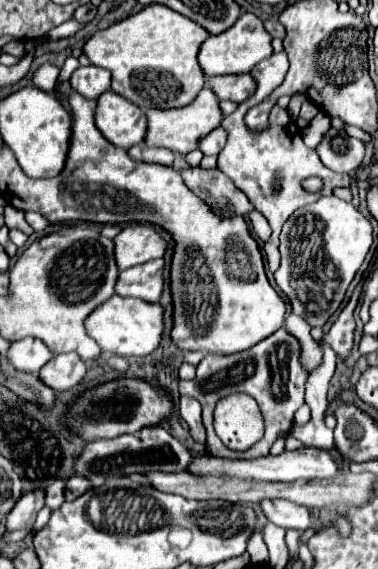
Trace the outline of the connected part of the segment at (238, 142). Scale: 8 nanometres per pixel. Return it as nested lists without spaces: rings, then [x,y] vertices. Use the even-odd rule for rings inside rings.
[[[279,51],[273,53],[271,57],[267,57],[265,61],[257,63],[249,75],[255,79],[257,89],[253,93],[253,97],[245,99],[243,103],[239,103],[239,107],[227,115],[223,119],[223,127],[227,129],[227,145],[223,147],[223,151],[219,153],[217,159],[217,167],[239,187],[243,189],[243,193],[249,197],[249,201],[253,203],[253,207],[257,211],[261,211],[265,215],[265,219],[269,221],[273,235],[271,239],[265,243],[265,253],[267,253],[267,265],[271,271],[277,269],[279,265],[279,233],[283,223],[289,219],[289,215],[293,211],[297,211],[303,205],[309,205],[313,201],[317,201],[323,195],[331,195],[333,187],[349,187],[351,185],[351,177],[343,175],[343,173],[335,173],[331,169],[327,169],[321,159],[315,155],[315,149],[305,147],[305,143],[301,141],[299,135],[299,127],[291,121],[289,113],[285,109],[273,107],[269,113],[269,125],[263,131],[253,131],[245,125],[243,117],[247,113],[249,107],[261,103],[265,97],[269,97],[269,93],[281,85],[285,73],[289,69],[289,61],[287,61],[287,53]],[[307,177],[321,177],[323,179],[323,187],[317,193],[309,193],[303,189],[301,181]]]

